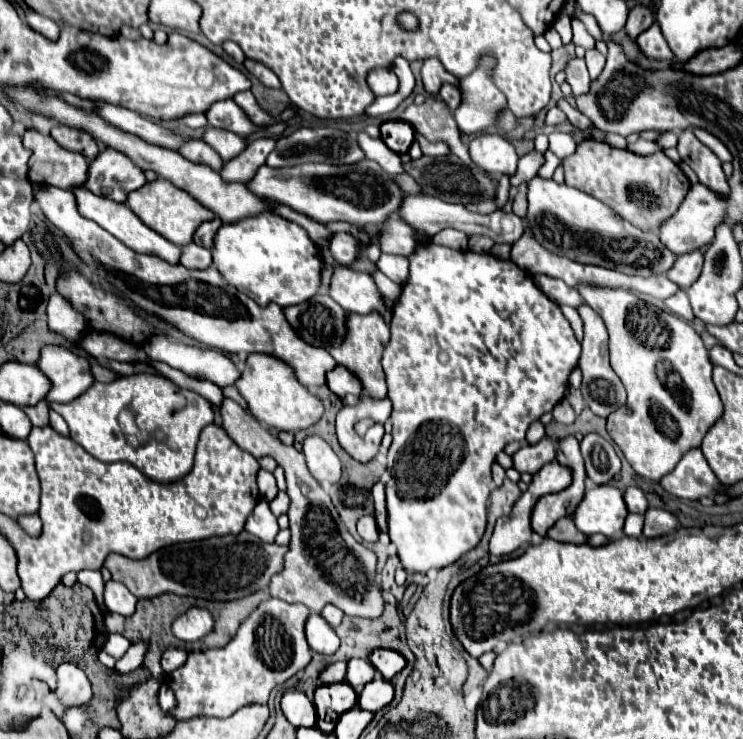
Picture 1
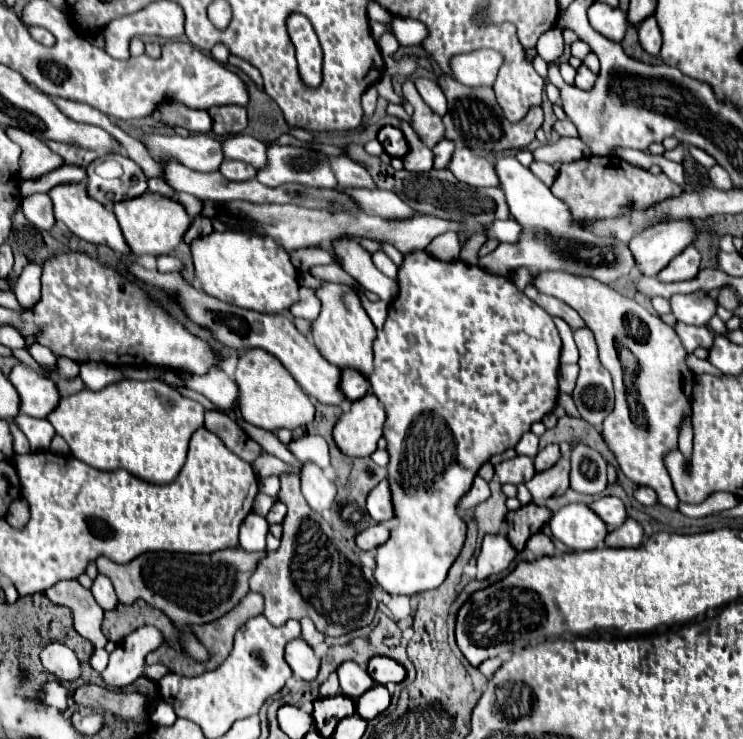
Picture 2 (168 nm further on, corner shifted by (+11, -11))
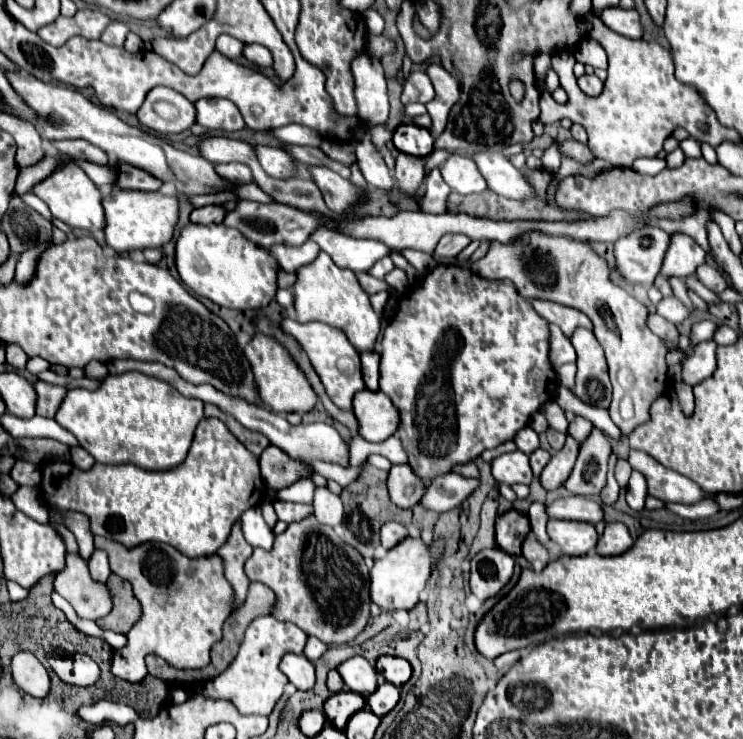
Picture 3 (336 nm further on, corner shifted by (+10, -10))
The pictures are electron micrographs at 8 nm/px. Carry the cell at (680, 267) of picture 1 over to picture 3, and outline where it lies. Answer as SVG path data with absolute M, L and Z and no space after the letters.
M673 233L669 239L661 273L667 277L677 275L685 279L687 275L693 275L703 261L705 261L705 251L689 235Z

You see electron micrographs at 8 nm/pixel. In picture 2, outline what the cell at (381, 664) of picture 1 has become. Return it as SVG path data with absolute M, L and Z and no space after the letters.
M376 656L368 662L368 674L376 684L388 684L388 682L402 682L406 678L404 666L398 664L392 658Z

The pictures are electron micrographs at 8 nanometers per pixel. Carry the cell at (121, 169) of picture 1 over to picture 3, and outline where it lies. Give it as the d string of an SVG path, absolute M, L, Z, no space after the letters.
M121 163L119 165L121 169L121 175L119 175L119 181L117 185L123 187L123 189L139 189L139 191L157 191L161 187L161 179L153 177L151 173L147 171L141 171L133 165L127 165L127 163Z

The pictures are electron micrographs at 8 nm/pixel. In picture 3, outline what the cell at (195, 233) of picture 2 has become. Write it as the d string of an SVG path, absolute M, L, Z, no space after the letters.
M207 205L207 207L193 209L191 221L193 223L221 223L225 215L227 215L227 209L223 205Z

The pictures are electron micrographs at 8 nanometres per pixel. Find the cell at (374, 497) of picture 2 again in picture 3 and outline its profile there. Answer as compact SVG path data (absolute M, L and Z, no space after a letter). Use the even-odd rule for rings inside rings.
M393 465L389 471L389 495L393 499L393 503L397 503L397 507L409 509L415 503L421 501L423 493L425 493L425 479L419 477L411 465ZM417 485L417 489L415 489ZM415 491L417 491L417 499L415 499Z

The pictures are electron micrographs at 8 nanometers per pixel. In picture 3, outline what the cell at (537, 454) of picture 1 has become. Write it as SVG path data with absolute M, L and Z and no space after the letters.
M521 451L499 455L497 459L491 461L491 469L493 469L493 477L497 479L497 483L505 483L505 485L523 483L523 485L529 485L533 481L529 459Z

